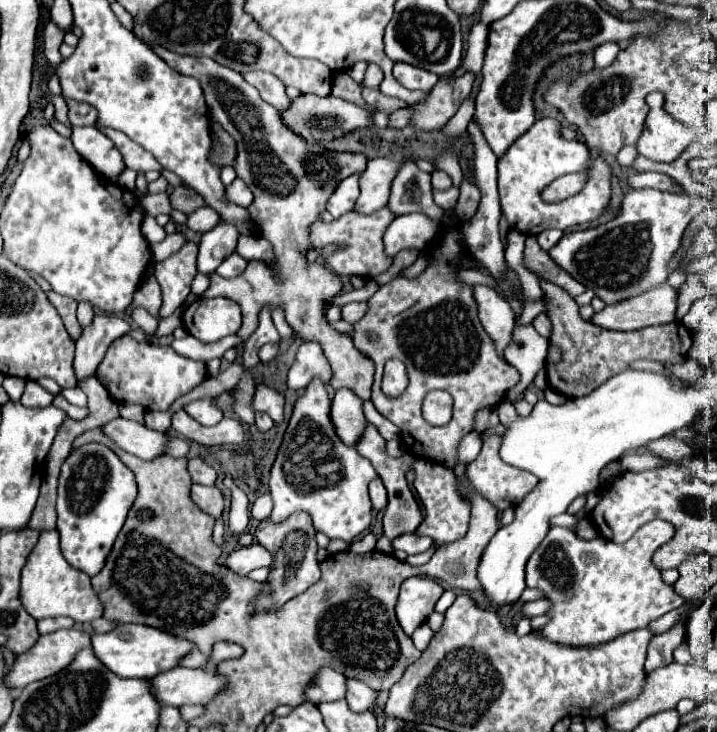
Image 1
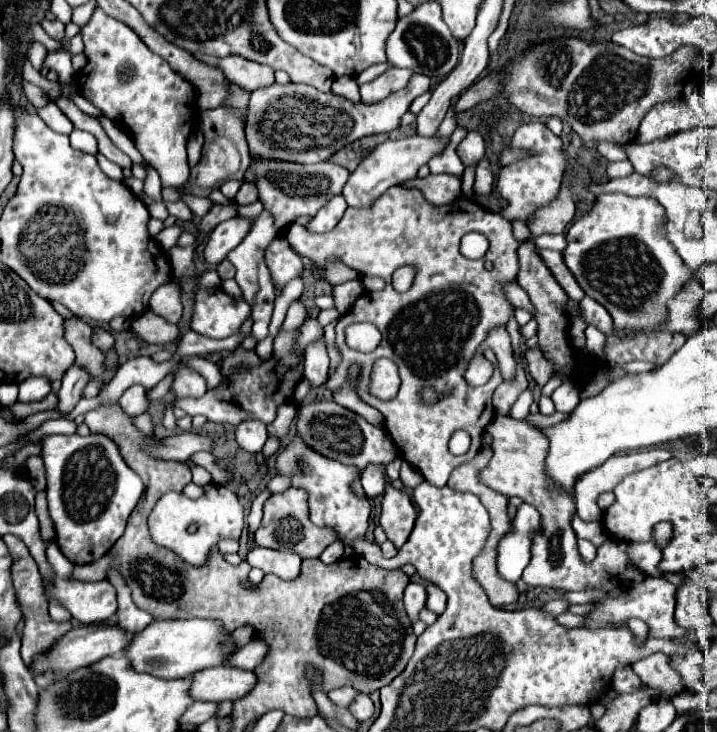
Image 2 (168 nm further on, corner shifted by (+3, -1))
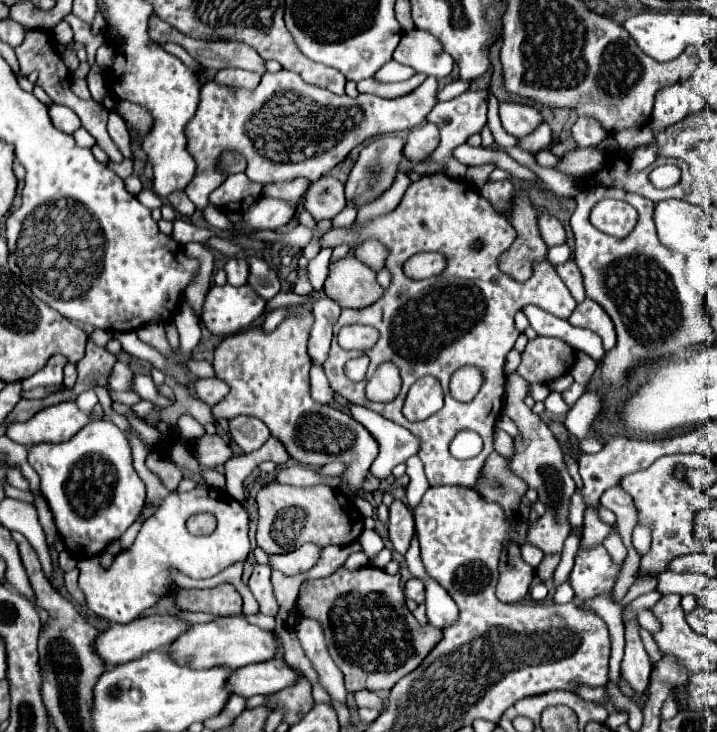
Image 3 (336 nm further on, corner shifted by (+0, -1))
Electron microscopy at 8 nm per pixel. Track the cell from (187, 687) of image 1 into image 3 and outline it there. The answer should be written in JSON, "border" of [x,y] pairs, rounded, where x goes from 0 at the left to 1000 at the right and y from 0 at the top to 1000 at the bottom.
{"border":[[[375,900],[372,906],[350,906],[344,911],[333,911],[328,922],[322,922],[322,933],[317,933],[317,939],[322,939],[322,947],[339,952],[378,949],[403,939],[411,933],[411,928],[411,917],[406,917],[395,900]]]}

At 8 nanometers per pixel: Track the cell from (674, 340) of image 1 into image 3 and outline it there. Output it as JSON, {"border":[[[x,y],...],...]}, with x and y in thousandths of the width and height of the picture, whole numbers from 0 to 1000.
{"border":[[[727,266],[715,275],[713,307],[721,316],[721,327],[707,346],[699,348],[696,362],[704,373],[721,384],[735,384],[743,376],[743,362],[763,357],[763,335],[749,313],[749,286],[729,275]]]}

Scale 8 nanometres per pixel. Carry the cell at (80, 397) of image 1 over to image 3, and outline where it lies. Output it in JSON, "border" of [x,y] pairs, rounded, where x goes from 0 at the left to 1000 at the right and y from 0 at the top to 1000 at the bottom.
{"border":[[[123,533],[113,537],[107,546],[107,555],[117,563],[127,563],[132,553],[138,549],[131,533]]]}

